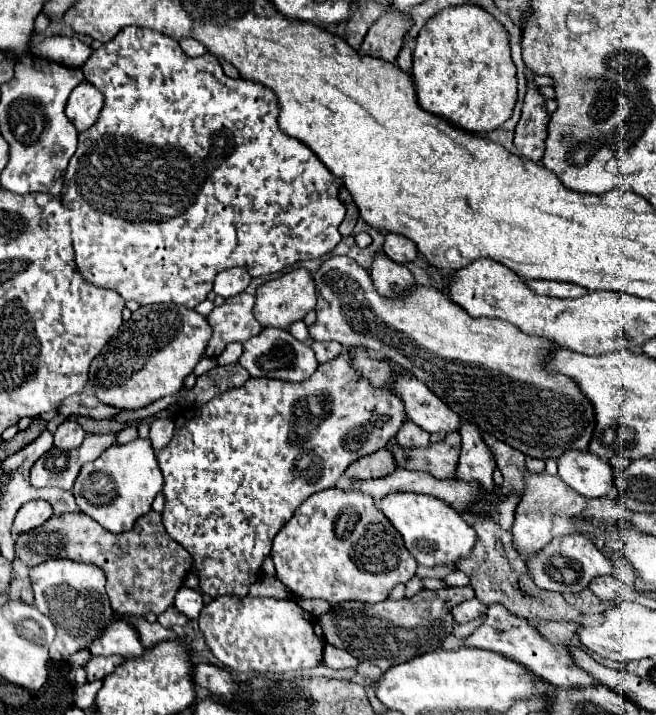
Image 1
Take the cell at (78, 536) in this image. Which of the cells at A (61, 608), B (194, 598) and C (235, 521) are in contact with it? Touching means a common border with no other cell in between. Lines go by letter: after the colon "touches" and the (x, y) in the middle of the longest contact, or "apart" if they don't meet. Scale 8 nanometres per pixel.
A: touches (88, 563)
B: touches (175, 595)
C: touches (177, 542)

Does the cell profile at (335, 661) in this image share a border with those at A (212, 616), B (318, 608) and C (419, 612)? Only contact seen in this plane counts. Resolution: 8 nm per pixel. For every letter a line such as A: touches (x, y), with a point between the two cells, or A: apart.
A: touches (323, 652)
B: apart
C: touches (344, 650)

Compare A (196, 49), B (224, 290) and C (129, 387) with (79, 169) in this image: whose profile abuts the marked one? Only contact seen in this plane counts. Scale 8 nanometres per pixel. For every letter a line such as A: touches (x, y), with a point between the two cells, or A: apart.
A: touches (187, 54)
B: touches (230, 268)
C: touches (168, 303)

